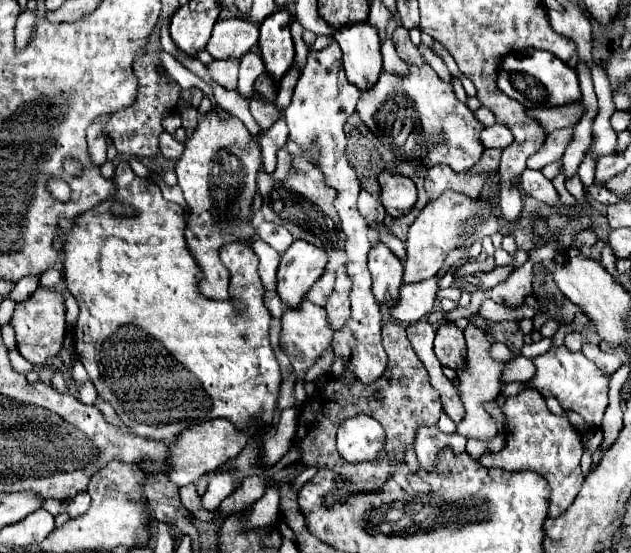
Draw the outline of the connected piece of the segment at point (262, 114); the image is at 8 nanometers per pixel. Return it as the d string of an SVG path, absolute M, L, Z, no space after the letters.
M250 100L250 112L262 130L268 130L282 116L282 112L278 112L276 104L262 102L262 100Z

